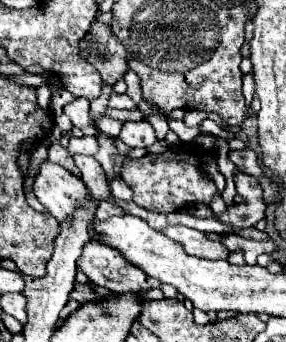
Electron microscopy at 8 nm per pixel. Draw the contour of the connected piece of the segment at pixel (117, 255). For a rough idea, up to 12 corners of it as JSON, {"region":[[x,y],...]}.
{"region":[[87,242],[77,268],[115,294],[161,286],[119,250]]}

